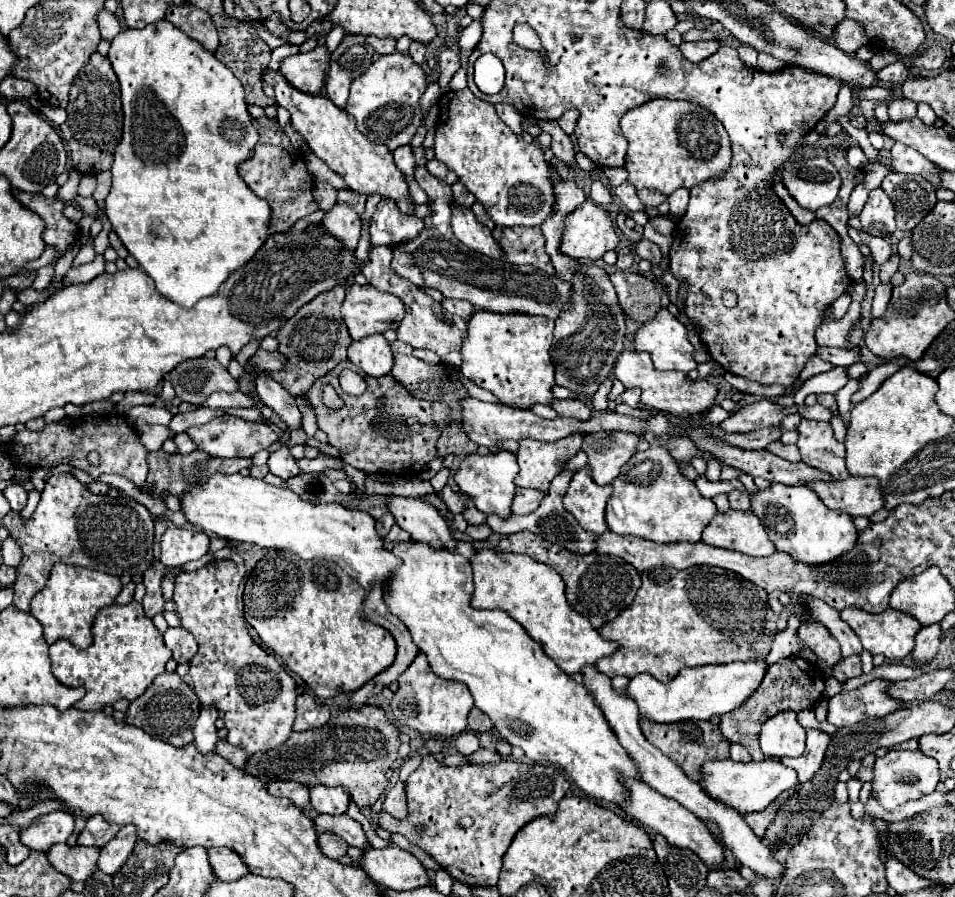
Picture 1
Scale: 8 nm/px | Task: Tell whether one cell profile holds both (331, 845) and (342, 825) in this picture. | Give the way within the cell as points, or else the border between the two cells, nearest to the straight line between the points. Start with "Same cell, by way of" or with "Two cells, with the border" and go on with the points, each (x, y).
Two cells, with the border (319, 833), (324, 833), (325, 831), (333, 832), (335, 835), (341, 836), (341, 839), (344, 839), (345, 843), (348, 843), (349, 846)

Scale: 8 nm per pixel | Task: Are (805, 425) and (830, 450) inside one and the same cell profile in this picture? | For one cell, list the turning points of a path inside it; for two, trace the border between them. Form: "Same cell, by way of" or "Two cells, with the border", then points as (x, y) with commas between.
Same cell, by way of (818, 437)

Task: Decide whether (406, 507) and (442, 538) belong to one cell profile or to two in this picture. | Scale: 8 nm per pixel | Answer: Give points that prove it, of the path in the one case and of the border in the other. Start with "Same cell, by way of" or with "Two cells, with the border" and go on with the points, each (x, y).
Same cell, by way of (440, 531)

